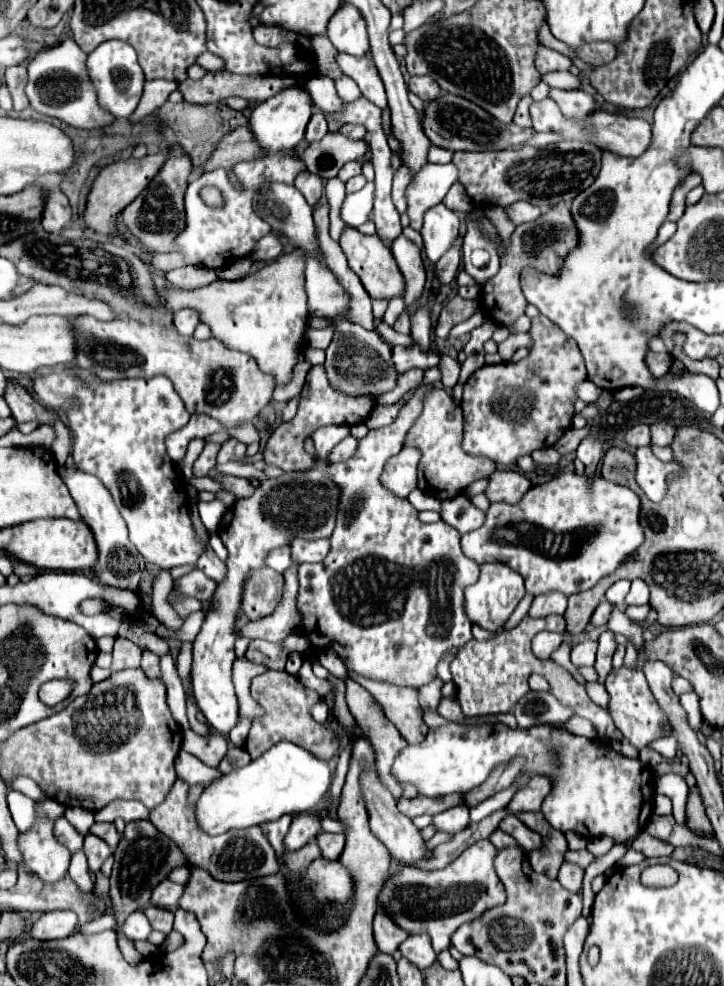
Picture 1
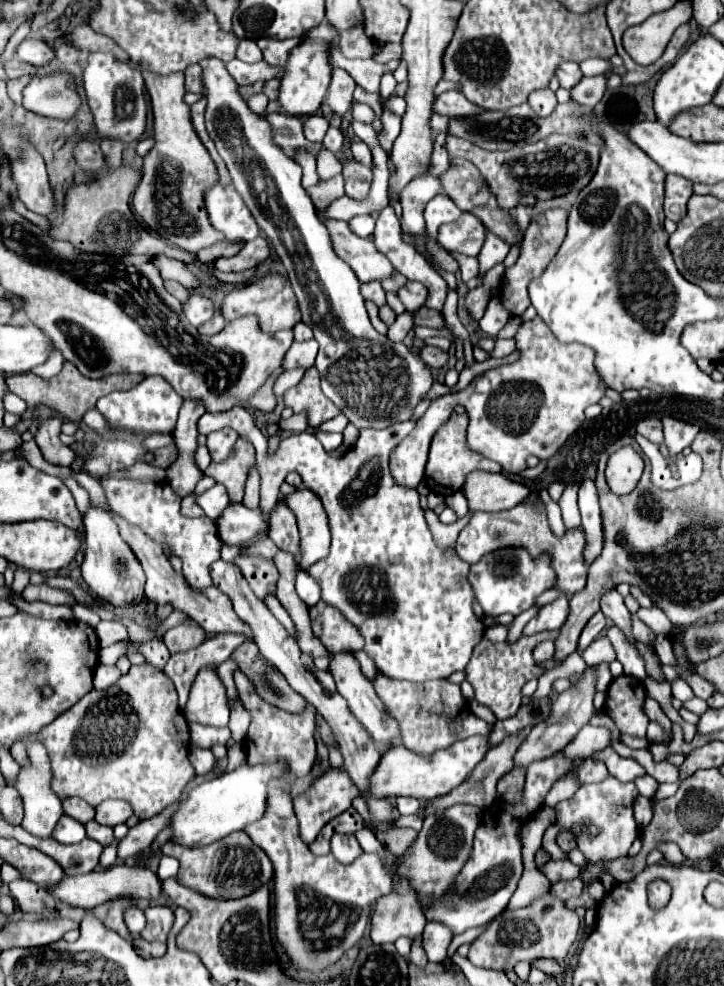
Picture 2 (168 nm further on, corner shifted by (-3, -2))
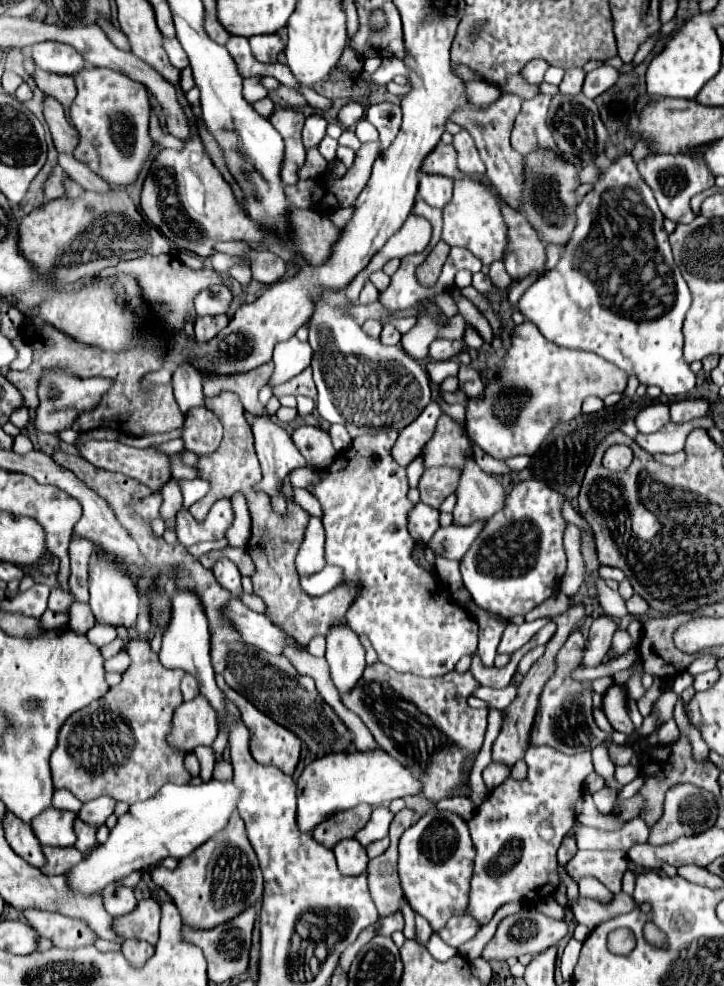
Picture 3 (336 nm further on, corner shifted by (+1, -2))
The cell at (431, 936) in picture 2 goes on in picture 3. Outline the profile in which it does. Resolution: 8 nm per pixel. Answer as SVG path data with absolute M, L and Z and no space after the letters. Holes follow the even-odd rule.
M467 915L463 917L451 917L443 929L437 931L437 935L451 947L459 947L465 941L469 941L479 929L479 923L473 923Z

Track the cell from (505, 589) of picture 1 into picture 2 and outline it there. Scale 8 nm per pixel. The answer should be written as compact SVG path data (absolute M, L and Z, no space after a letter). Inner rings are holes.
M511 547L505 551L493 551L489 555L483 555L479 563L471 565L473 575L469 581L473 583L473 591L477 601L481 603L483 611L489 615L519 615L535 605L535 599L545 591L553 587L553 567L549 567L549 555L539 555L533 559L523 547Z

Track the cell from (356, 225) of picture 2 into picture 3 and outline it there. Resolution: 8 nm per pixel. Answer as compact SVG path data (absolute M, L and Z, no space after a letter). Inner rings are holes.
M347 207L347 209L335 209L333 213L329 213L329 219L331 219L337 227L343 229L343 227L353 219L353 213L355 213L353 207Z

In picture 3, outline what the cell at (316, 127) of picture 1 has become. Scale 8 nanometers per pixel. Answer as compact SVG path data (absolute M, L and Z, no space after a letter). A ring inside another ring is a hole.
M313 113L305 119L305 127L303 127L303 145L305 149L317 147L321 143L321 139L325 137L325 129L327 129L327 121L323 119L323 115Z

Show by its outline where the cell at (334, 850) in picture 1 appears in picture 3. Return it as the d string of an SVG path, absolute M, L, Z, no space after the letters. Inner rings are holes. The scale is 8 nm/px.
M341 839L335 847L333 847L339 871L343 875L359 875L367 869L367 853L365 847L357 841L357 839Z

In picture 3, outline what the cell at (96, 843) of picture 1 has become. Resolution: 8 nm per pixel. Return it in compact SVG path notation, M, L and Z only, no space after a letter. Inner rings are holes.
M43 845L43 855L47 857L47 865L41 869L45 875L63 875L71 867L83 861L83 853L77 847L51 847Z

